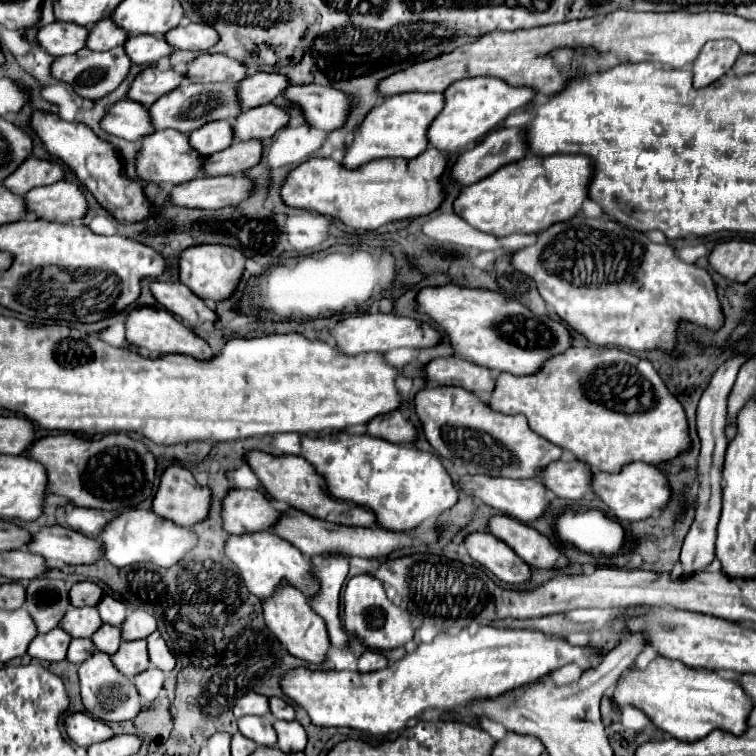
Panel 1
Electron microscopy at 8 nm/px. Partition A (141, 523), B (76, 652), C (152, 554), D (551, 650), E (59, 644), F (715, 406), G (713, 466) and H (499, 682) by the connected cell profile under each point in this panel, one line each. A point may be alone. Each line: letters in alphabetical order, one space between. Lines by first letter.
A C
B
D H
E
F G

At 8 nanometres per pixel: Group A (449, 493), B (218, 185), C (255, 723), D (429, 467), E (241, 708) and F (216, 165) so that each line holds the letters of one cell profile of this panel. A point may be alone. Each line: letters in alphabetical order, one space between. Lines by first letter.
A D
B
C
E
F

